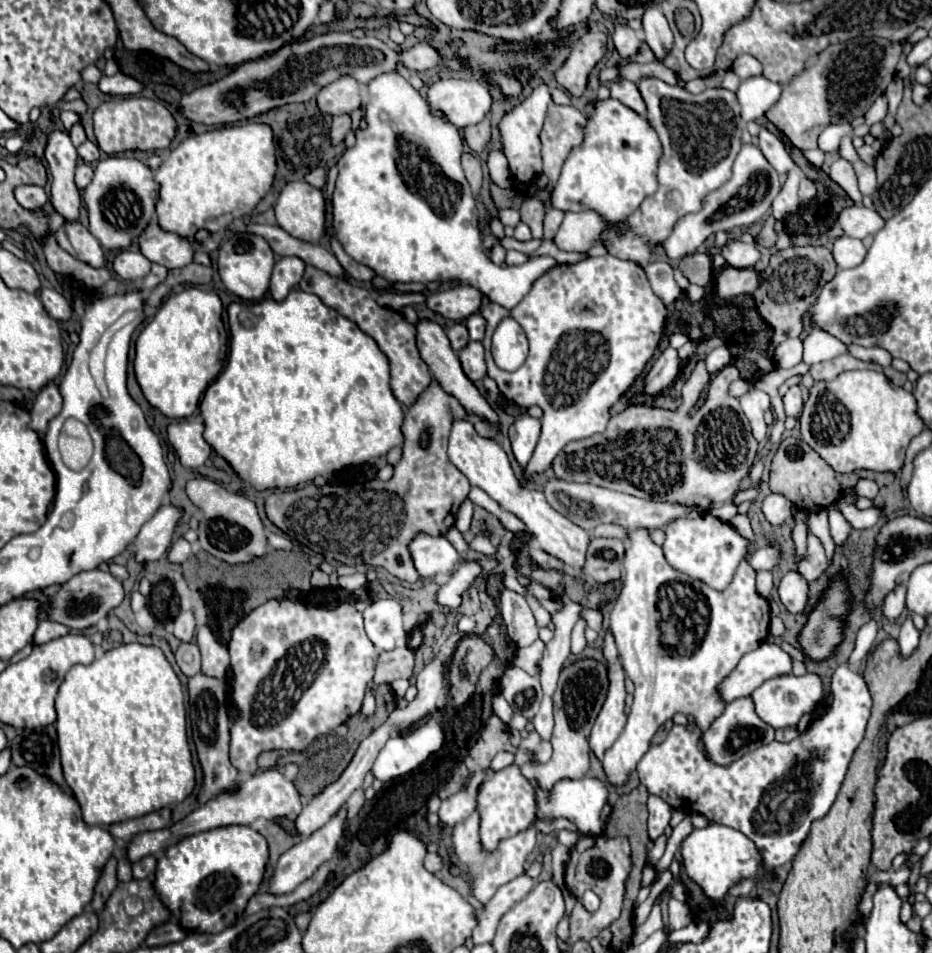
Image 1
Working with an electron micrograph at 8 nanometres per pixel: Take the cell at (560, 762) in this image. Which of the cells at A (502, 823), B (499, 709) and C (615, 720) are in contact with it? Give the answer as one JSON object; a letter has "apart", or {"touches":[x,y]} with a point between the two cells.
{"A":{"touches":[524,774]},"B":"apart","C":{"touches":[601,706]}}

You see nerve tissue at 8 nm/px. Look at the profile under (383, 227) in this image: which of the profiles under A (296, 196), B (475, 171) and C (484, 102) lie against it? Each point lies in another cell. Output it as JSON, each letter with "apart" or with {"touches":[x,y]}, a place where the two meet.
{"A":{"touches":[328,219]},"B":{"touches":[465,176]},"C":{"touches":[439,113]}}

